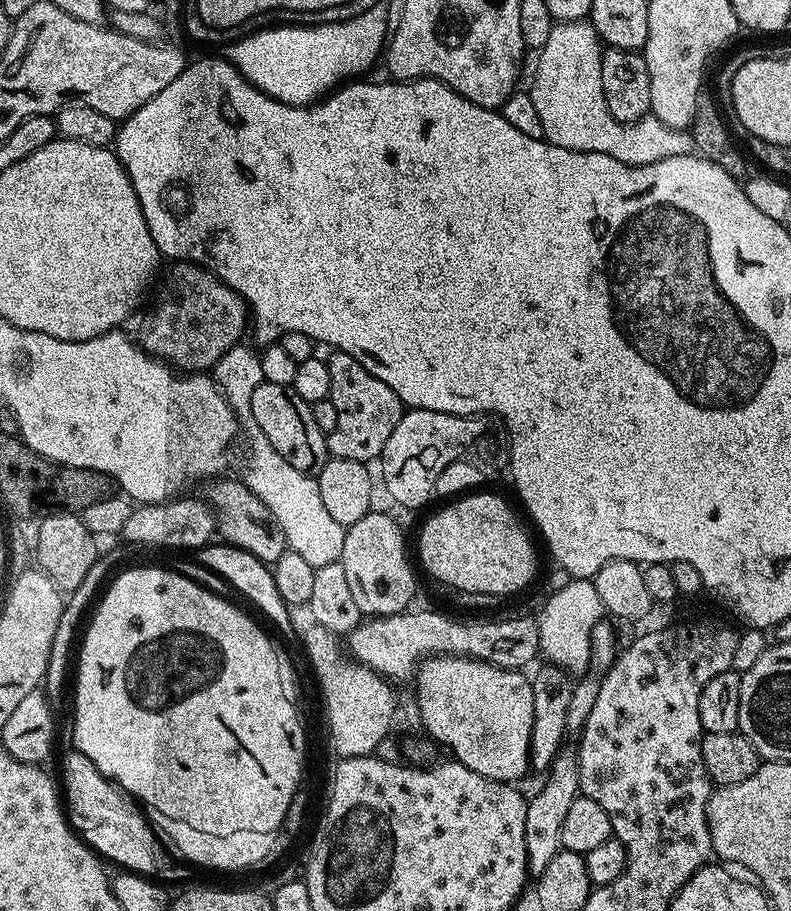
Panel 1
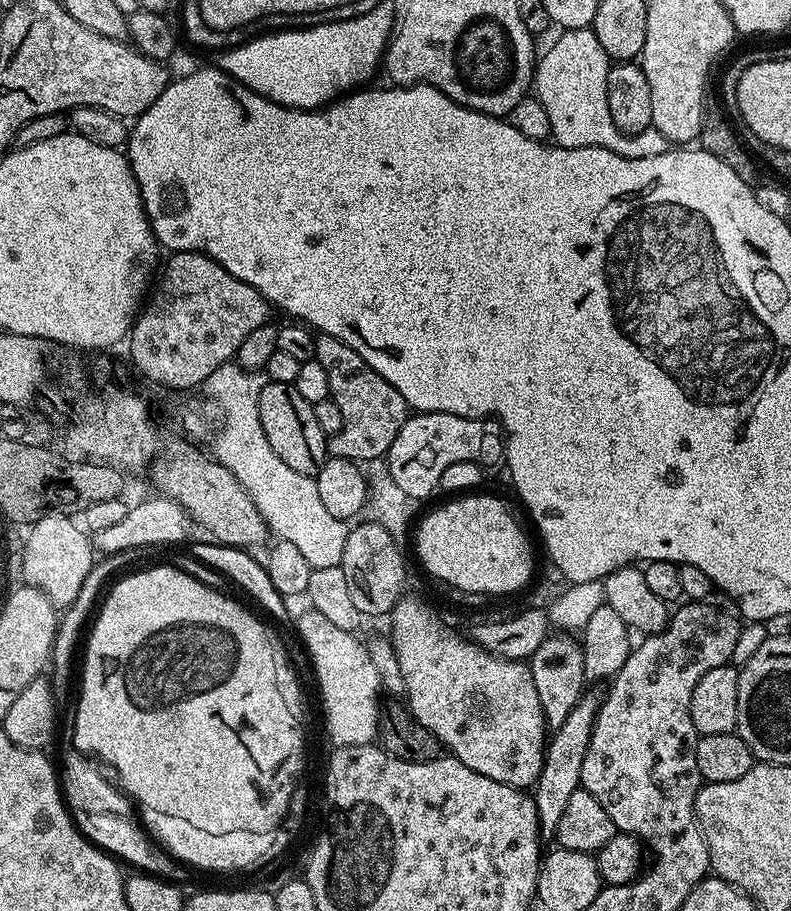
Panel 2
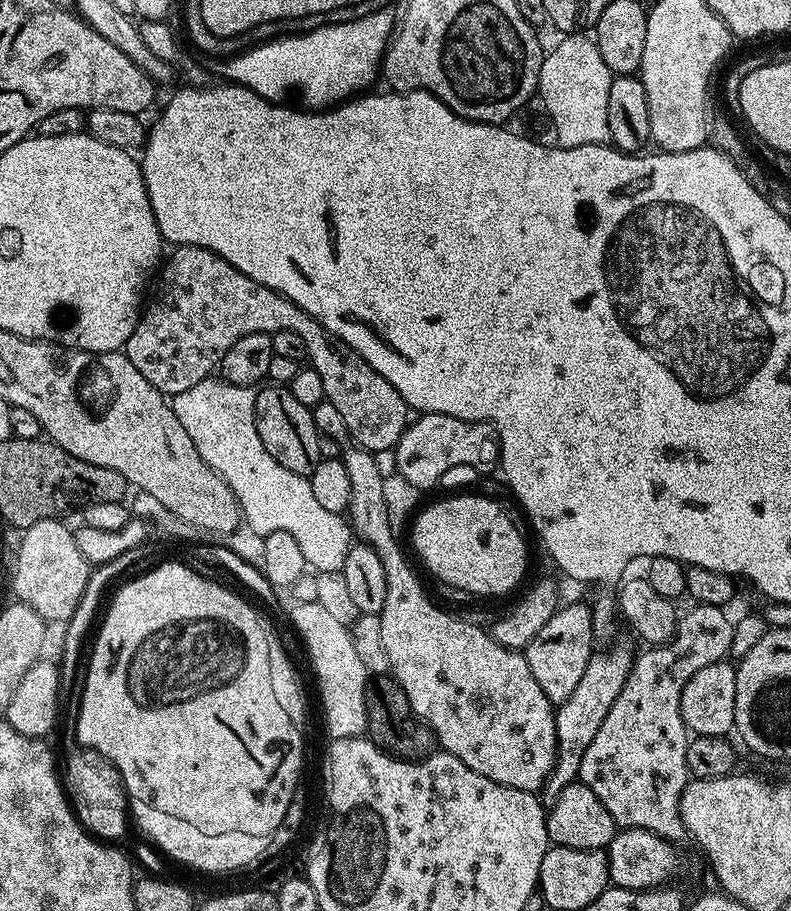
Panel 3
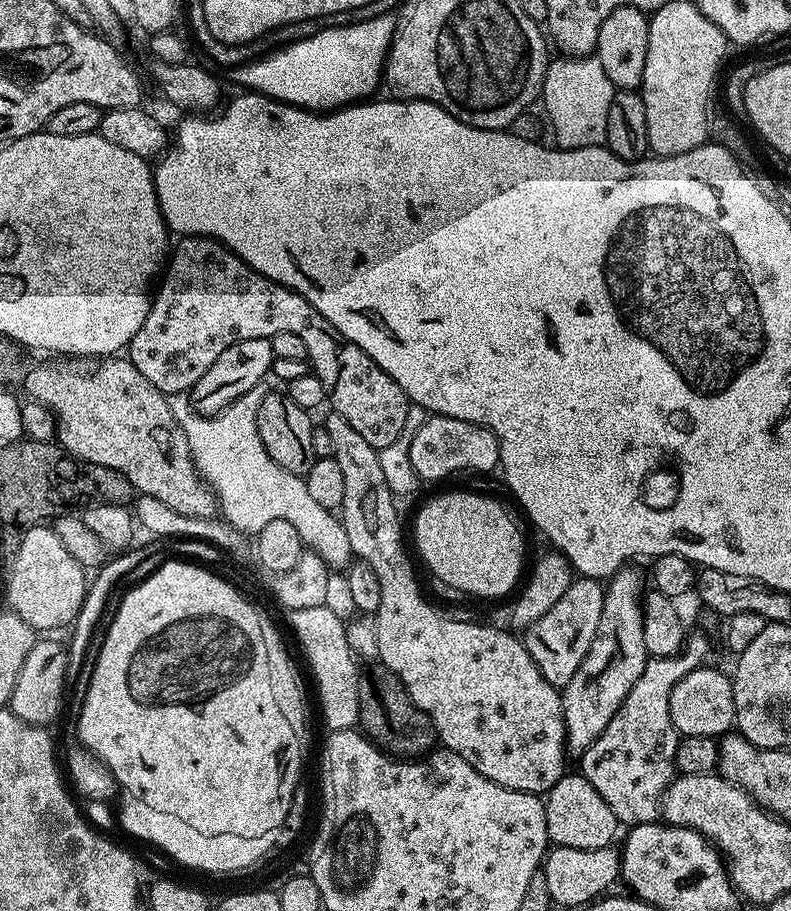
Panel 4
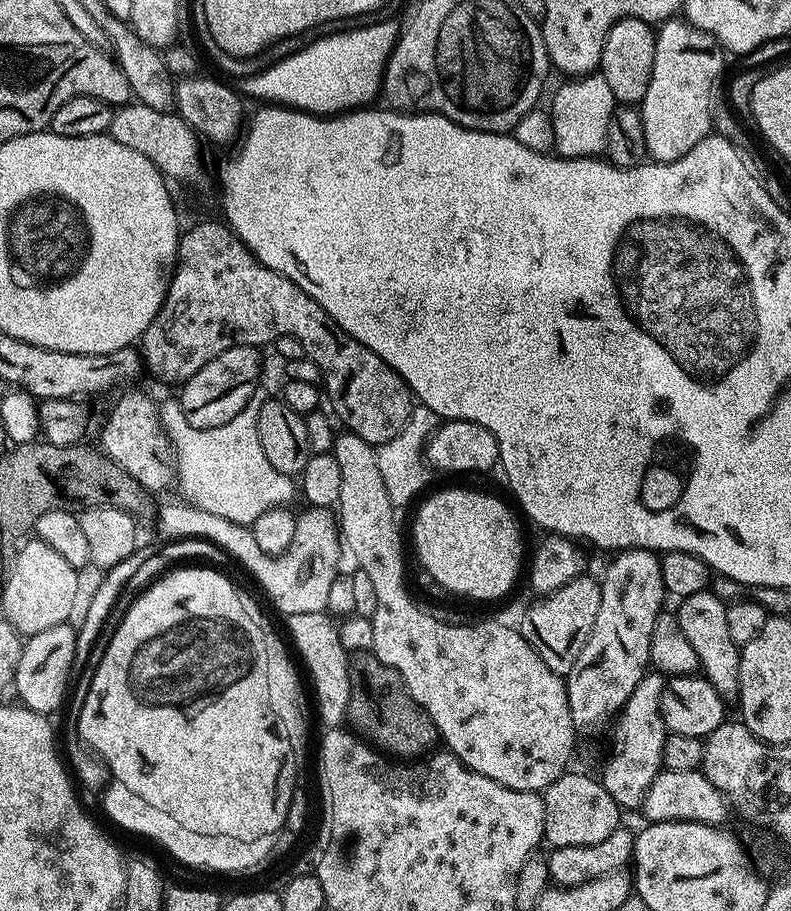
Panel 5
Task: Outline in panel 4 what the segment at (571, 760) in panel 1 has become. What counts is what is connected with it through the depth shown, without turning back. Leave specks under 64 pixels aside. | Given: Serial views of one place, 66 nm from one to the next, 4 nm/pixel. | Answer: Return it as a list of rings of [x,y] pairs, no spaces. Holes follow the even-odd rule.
[[[625,566],[607,581],[604,609],[598,622],[594,642],[590,642],[588,656],[582,658],[582,666],[574,670],[574,678],[562,689],[564,702],[564,747],[573,758],[583,756],[596,739],[610,726],[610,718],[618,714],[626,694],[634,690],[634,682],[642,678],[642,670],[648,665],[650,653],[646,650],[646,638],[642,638],[644,606],[642,597],[646,580],[640,577],[636,566]]]

